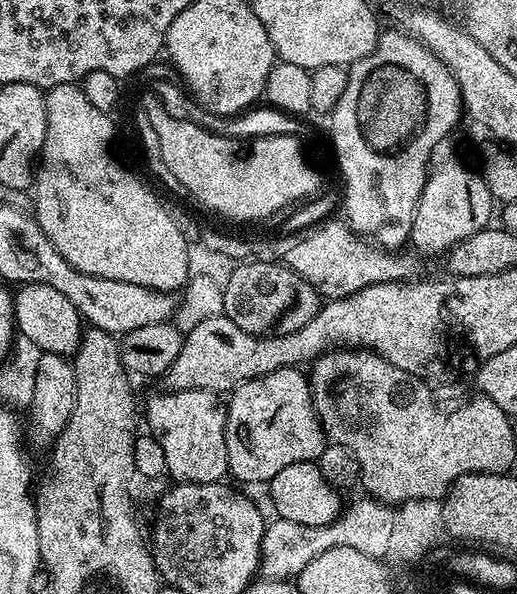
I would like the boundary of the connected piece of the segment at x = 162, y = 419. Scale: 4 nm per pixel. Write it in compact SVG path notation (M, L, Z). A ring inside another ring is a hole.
M204 389L193 391L162 391L156 397L147 401L147 429L146 432L157 443L161 443L161 451L165 451L167 473L175 476L179 483L213 483L222 482L228 476L227 464L229 455L225 451L225 419L227 406L224 398L217 393L210 393Z

